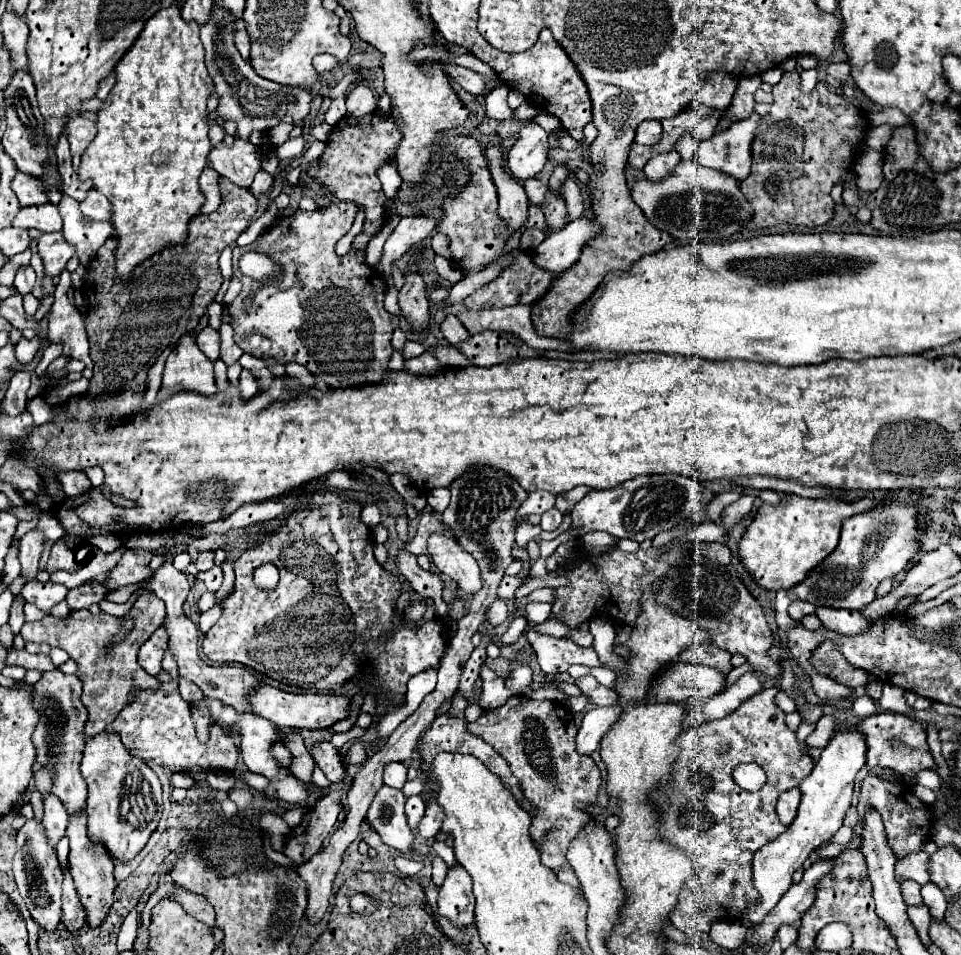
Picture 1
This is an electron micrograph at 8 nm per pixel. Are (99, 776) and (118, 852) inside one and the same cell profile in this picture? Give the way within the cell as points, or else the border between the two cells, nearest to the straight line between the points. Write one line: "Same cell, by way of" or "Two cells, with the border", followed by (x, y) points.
Same cell, by way of (111, 838)

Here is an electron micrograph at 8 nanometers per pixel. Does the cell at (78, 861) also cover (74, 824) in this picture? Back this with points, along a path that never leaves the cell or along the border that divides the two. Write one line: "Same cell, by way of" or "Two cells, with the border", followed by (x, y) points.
Same cell, by way of (77, 843)

